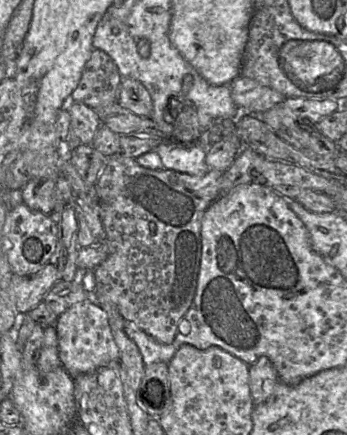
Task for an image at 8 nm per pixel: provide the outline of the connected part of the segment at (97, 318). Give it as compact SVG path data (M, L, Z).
M86 300L73 305L58 317L55 329L61 365L72 379L95 372L100 367L119 368L120 352L107 313L97 303Z

